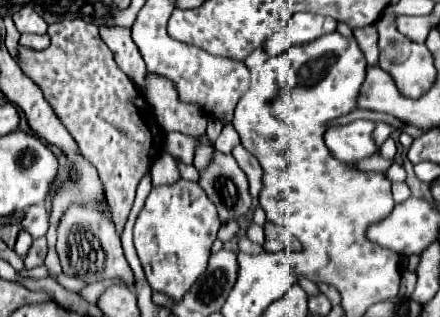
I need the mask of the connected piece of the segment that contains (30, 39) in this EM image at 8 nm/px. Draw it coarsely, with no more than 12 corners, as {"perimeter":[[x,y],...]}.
{"perimeter":[[21,34],[21,46],[45,50],[49,38],[39,34]]}

